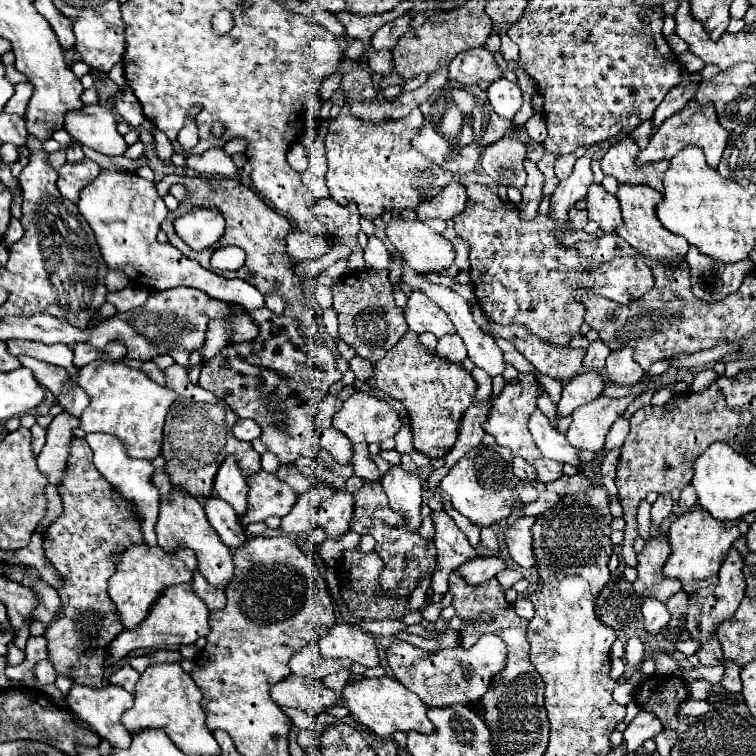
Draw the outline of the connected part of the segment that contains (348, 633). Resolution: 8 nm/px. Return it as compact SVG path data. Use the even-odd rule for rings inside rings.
M347 624L319 628L319 646L321 654L329 658L351 658L353 662L359 662L367 668L379 664L379 654L373 636Z

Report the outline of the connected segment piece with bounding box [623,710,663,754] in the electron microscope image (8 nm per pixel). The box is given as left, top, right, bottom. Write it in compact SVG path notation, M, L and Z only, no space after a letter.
M641 710L641 712L633 718L633 722L625 728L625 732L623 732L623 738L625 738L625 742L627 742L629 754L637 752L637 748L639 748L645 740L649 740L649 738L653 738L657 732L661 732L661 728L663 728L663 724L661 724L661 720L659 720L657 716L653 716L653 712Z

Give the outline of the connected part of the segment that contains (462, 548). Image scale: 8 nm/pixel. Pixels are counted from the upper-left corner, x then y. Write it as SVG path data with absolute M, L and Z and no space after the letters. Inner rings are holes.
M433 512L435 522L435 546L437 546L437 560L439 572L433 574L429 592L445 594L447 592L447 578L453 568L477 558L477 550L469 544L467 536L459 530L455 520L445 512Z

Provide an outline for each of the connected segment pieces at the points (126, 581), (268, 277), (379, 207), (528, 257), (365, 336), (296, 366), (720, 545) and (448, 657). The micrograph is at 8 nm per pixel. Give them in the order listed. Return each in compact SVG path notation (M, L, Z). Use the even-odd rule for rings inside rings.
M133 544L117 554L115 574L109 578L109 598L115 604L115 610L125 628L135 628L149 612L149 604L159 596L169 584L191 582L193 570L197 568L195 552L189 548L177 548L175 552L165 552L159 546Z
M165 176L159 184L157 184L157 192L159 194L167 194L169 192L169 186L175 184L175 182L181 182L185 186L189 186L191 190L191 200L189 202L183 202L179 204L179 208L175 212L171 212L171 216L167 216L161 224L161 230L167 234L169 242L185 252L189 258L197 260L201 266L205 268L211 268L209 264L209 256L211 256L211 250L203 250L203 252L195 252L191 250L173 230L173 214L187 214L189 210L193 208L215 208L223 214L225 222L227 222L227 234L223 236L221 240L221 246L239 246L245 250L247 258L245 258L245 264L241 270L229 274L227 278L243 278L247 280L249 284L253 284L261 294L267 294L269 290L277 290L281 288L281 280L285 280L285 296L283 300L293 304L295 312L297 312L297 320L301 322L301 330L305 330L307 326L315 324L315 316L313 316L313 310L305 304L303 300L303 292L301 292L301 280L293 274L293 266L295 262L287 256L285 252L285 236L291 232L291 224L289 220L285 220L285 216L279 216L275 210L271 210L251 188L247 188L245 184L241 184L239 180L235 178L189 178L189 176Z
M349 106L339 112L339 116L329 124L329 134L325 138L327 148L327 186L331 198L337 204L357 202L359 212L367 218L381 216L383 208L415 210L423 200L433 198L445 184L453 180L453 174L441 170L437 164L427 160L423 154L411 148L411 138L419 132L423 124L423 114L413 108L403 120L383 120L371 122L349 114Z
M467 184L469 200L461 214L453 218L455 230L461 238L465 238L471 246L469 262L471 262L471 284L475 288L477 302L481 304L483 312L489 320L495 320L499 324L513 324L519 322L527 326L533 334L539 338L551 340L559 346L569 346L571 338L579 332L583 318L585 318L585 306L575 298L575 292L579 288L595 292L599 296L605 296L609 300L615 300L617 304L629 304L631 300L641 298L645 292L649 292L655 284L651 268L641 260L633 256L615 258L613 262L607 262L603 266L591 264L589 268L583 266L587 262L585 256L579 254L575 246L565 248L559 244L559 238L555 236L555 222L549 214L537 214L533 220L519 218L519 206L511 200L501 200L499 194L489 190L483 184Z
M365 268L353 272L335 282L331 286L331 292L333 292L333 308L339 314L339 338L349 346L353 346L361 358L375 364L407 332L403 310L395 304L391 294L387 270Z
M269 308L251 310L249 316L259 328L257 338L227 344L203 364L199 384L225 400L237 416L253 418L261 426L261 440L267 448L279 456L281 464L293 466L315 430L313 416L319 400L343 374L337 368L337 356L327 346L317 344L315 357L309 354L295 318L275 316Z
M695 508L687 514L681 514L679 518L673 520L673 524L669 528L673 554L669 556L669 560L665 564L665 576L679 578L683 584L683 590L687 594L693 594L695 590L713 584L713 580L717 580L721 562L725 560L731 544L739 536L741 536L741 532L735 524L731 528L727 528L727 522L709 516L709 512L705 512L705 508Z
M485 634L477 640L473 648L449 648L439 652L425 652L421 648L409 646L409 642L393 642L387 650L387 660L393 676L411 692L415 692L427 706L451 706L451 704L471 704L481 700L489 690L491 680L507 664L505 642L495 634Z

